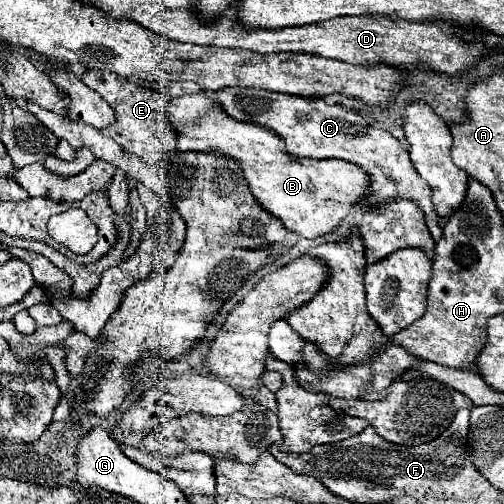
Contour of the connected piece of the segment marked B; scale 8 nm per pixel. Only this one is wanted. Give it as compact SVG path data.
M204 93L174 97L166 105L166 117L178 133L178 151L216 151L234 159L260 205L278 217L286 229L306 239L314 239L338 227L348 207L368 193L366 173L358 165L342 159L298 161L288 155L280 135L266 127L232 119L220 103Z

